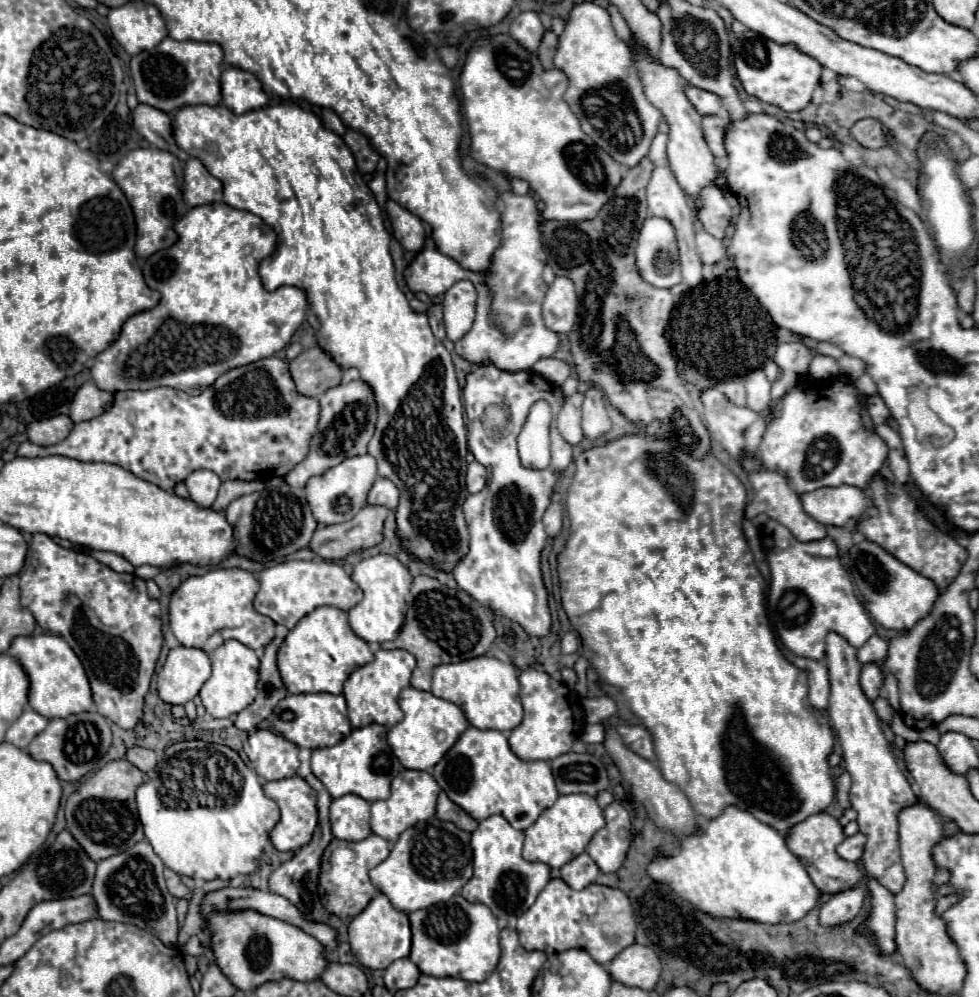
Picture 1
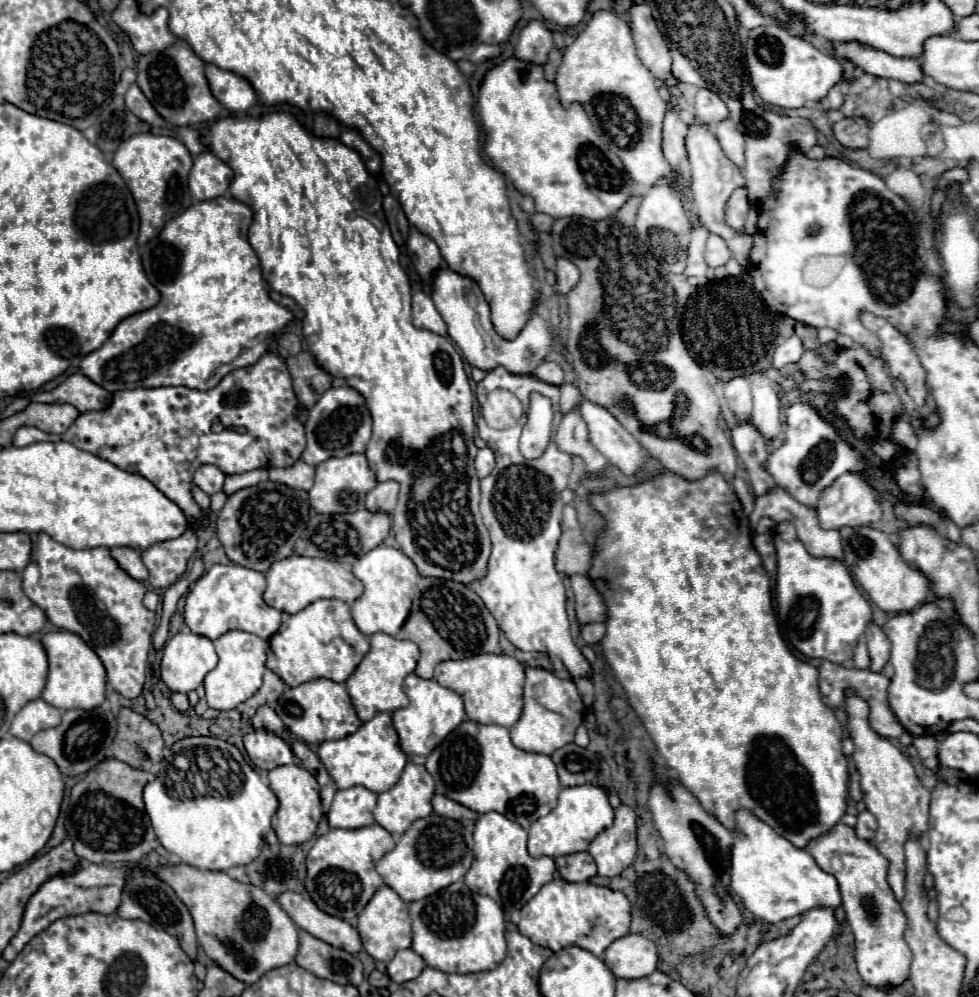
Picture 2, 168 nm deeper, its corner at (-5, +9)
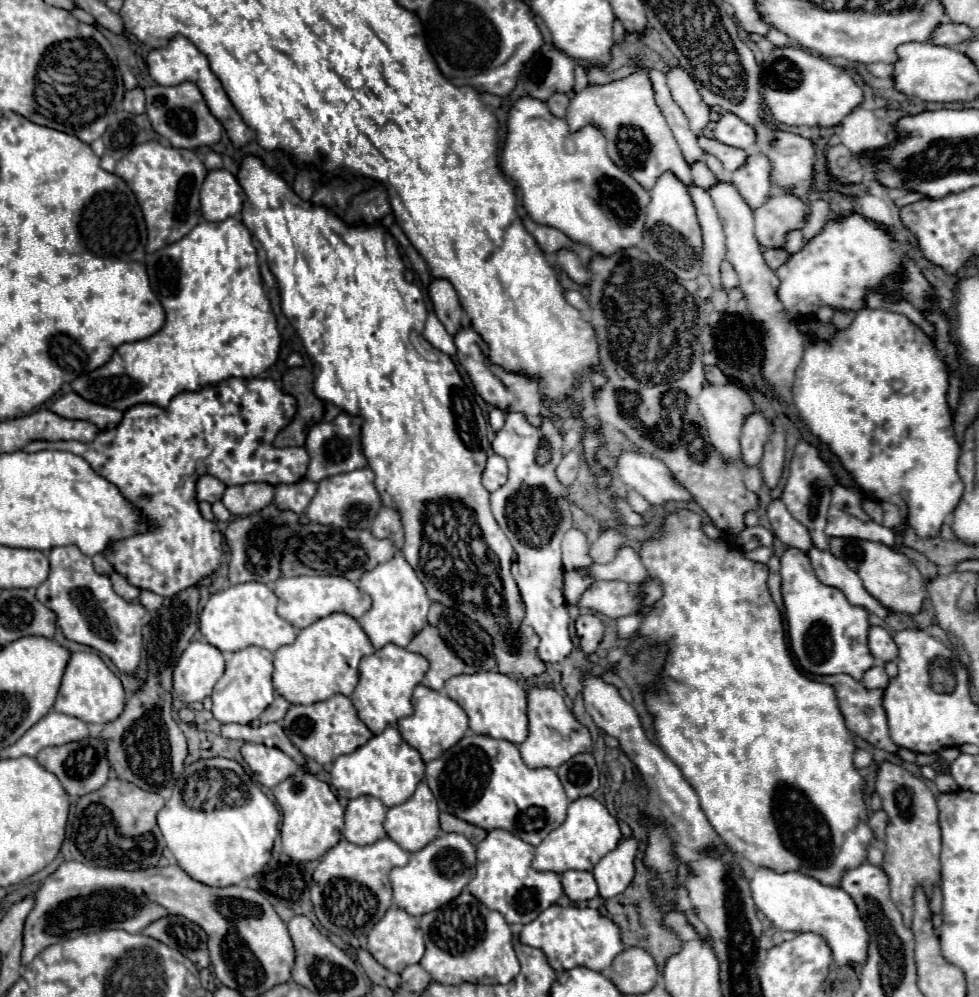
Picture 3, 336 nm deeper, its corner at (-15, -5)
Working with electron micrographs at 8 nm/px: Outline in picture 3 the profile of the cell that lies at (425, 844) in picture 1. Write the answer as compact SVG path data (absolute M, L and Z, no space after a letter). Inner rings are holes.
M442 834L434 842L430 842L426 848L410 854L410 862L404 868L394 868L390 872L390 884L392 884L392 892L394 892L394 904L398 908L406 910L412 916L428 914L428 912L432 912L432 910L448 904L450 900L454 900L464 890L464 886L472 880L474 874L476 874L476 848L462 834Z

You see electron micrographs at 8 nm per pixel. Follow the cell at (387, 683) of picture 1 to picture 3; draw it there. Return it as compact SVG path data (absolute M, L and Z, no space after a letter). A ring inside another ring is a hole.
M386 644L384 648L376 650L372 656L360 660L358 666L358 684L352 692L350 700L358 710L358 718L374 732L380 734L386 726L396 724L400 718L410 716L412 708L412 690L422 682L428 670L428 660L420 654L408 652L396 644Z

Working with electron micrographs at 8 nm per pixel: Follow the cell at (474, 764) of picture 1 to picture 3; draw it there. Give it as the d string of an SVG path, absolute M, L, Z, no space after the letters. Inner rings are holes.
M466 734L458 744L454 744L448 752L444 752L440 760L432 760L426 764L424 780L428 788L432 788L432 794L436 796L442 812L454 814L456 818L466 820L484 830L502 828L532 846L538 846L554 828L558 828L566 820L568 798L556 772L550 768L536 768L536 770L528 768L520 758L518 746L508 740Z

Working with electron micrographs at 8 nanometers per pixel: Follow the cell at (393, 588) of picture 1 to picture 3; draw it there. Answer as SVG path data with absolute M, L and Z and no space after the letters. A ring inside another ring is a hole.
M396 554L392 560L364 572L358 588L372 598L372 608L358 620L358 624L368 634L374 648L382 648L390 642L396 646L406 646L424 628L426 614L432 602L428 600L424 584L402 554Z

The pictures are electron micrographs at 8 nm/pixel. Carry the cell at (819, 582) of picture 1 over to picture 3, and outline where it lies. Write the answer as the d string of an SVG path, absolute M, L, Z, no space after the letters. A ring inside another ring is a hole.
M796 548L784 552L780 560L780 576L790 648L800 666L812 674L848 674L860 680L876 662L868 652L868 612L852 606L840 590L822 584L816 578L808 556ZM818 650L822 652L820 660L816 658Z

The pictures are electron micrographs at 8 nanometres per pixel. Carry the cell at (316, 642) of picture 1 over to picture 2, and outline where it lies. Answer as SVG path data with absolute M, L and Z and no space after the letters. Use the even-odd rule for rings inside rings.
M318 600L282 622L280 630L270 638L266 666L288 686L298 686L316 678L328 678L342 684L368 650L370 642L354 626L350 608L342 600Z

